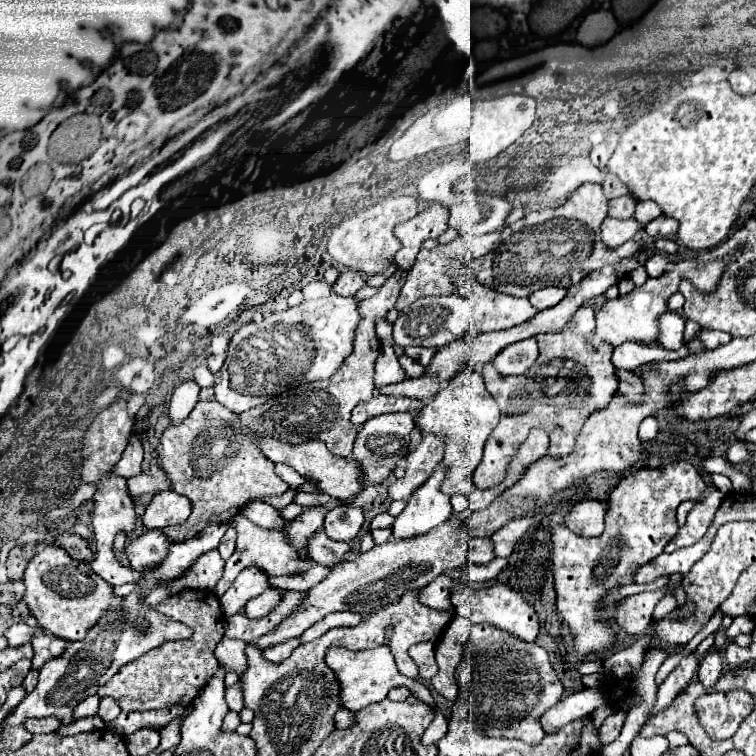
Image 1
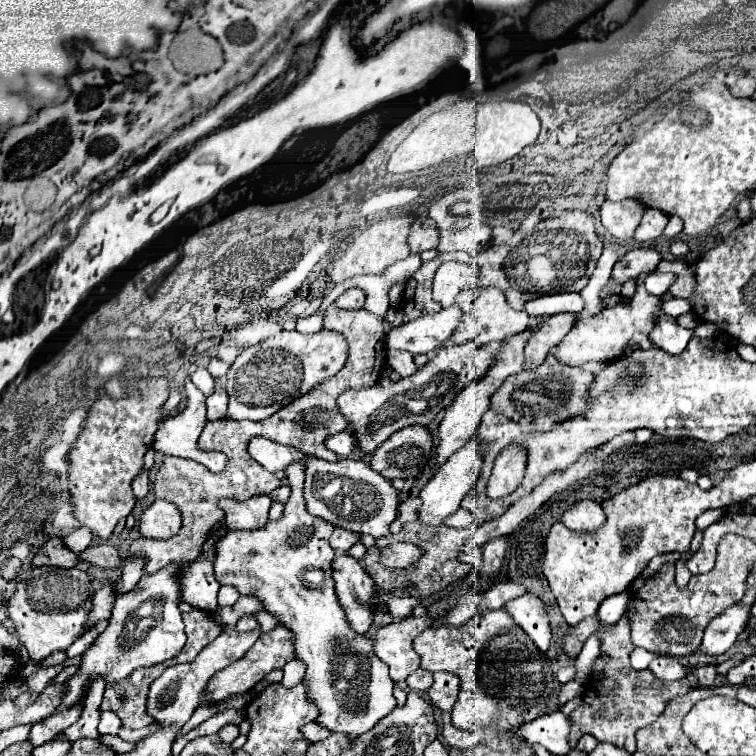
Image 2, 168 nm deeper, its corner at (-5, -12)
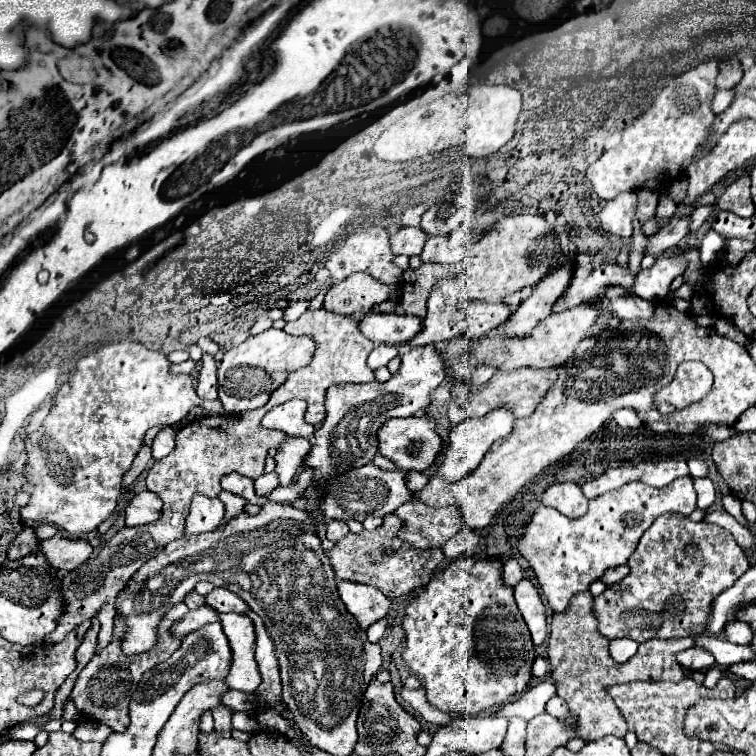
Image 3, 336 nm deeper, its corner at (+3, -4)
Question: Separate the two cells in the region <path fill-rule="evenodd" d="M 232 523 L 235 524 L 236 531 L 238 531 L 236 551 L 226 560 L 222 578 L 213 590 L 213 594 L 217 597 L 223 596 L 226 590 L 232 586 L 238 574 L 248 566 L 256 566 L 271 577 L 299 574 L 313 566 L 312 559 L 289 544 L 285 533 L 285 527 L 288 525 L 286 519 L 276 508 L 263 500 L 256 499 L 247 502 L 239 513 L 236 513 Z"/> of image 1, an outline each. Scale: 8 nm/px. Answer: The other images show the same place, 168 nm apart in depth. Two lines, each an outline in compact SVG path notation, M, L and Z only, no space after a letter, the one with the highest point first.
M261 499L252 500L240 509L239 514L264 530L283 532L288 523L282 514Z
M236 513L232 523L235 524L236 531L238 531L236 551L226 560L222 578L213 590L213 594L217 597L223 596L226 590L232 586L238 574L245 568L248 568L248 566L256 566L256 568L260 568L262 572L266 572L271 577L299 574L313 566L314 562L312 559L309 559L303 552L297 551L289 544L285 531L264 530L252 524L250 520L247 520L239 513Z

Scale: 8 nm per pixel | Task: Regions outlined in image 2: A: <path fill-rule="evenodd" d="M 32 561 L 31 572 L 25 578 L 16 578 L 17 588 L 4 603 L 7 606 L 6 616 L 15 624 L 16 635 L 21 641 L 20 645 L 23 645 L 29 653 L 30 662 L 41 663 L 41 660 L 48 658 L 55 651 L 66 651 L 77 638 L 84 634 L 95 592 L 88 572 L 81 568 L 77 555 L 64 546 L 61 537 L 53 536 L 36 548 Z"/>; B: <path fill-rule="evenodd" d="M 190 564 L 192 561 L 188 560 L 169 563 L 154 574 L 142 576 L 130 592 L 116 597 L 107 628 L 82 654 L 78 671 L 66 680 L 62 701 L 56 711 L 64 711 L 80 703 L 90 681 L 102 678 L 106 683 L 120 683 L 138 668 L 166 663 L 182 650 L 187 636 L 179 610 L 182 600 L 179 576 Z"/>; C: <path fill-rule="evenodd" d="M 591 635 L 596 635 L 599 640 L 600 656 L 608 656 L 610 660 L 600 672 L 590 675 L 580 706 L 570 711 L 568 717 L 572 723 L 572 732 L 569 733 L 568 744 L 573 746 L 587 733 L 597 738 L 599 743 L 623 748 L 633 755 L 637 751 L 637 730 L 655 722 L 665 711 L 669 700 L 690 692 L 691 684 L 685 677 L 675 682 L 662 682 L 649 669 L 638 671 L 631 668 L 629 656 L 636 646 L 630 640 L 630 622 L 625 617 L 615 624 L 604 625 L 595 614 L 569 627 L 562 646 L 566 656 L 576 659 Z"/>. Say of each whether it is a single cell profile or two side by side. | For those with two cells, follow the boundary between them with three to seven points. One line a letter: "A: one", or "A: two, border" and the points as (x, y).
A: two, border (80, 566), (66, 568), (55, 565), (40, 565), (32, 567)
B: one
C: one

